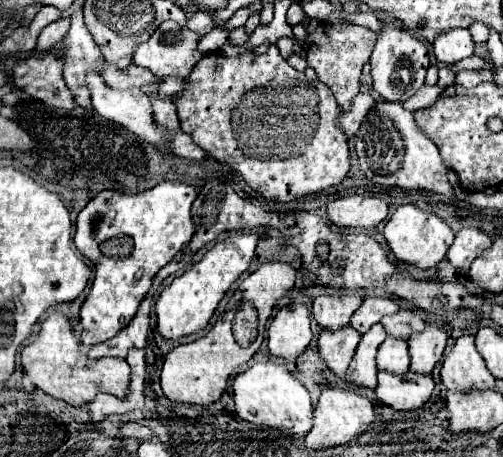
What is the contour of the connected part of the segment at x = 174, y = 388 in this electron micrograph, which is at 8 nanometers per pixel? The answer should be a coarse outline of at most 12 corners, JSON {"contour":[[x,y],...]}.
{"contour":[[233,311],[163,365],[167,399],[211,405],[257,353],[231,335]]}

